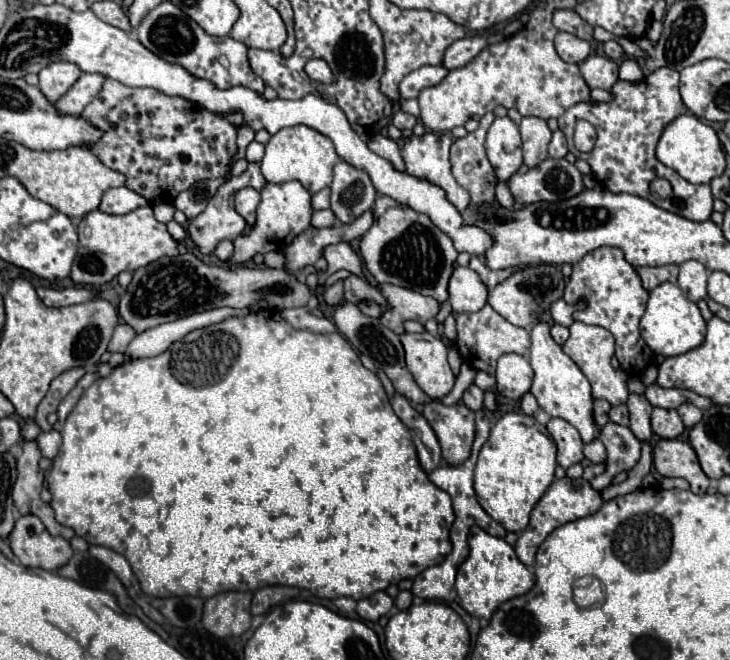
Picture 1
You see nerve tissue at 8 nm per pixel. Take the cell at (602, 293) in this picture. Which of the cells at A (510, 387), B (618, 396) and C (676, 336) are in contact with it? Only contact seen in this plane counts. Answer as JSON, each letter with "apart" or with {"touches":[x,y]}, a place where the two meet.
{"A":"apart","B":{"touches":[601,327]},"C":{"touches":[639,328]}}

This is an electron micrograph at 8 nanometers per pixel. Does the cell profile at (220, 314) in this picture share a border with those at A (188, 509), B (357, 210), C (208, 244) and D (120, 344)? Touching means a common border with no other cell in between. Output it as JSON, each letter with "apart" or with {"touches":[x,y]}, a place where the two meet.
{"A":{"touches":[186,335]},"B":"apart","C":"apart","D":{"touches":[129,343]}}

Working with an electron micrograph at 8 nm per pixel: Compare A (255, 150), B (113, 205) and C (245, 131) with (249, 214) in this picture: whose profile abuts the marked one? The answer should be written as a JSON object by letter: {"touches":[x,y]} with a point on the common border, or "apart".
{"A":"apart","B":"apart","C":"apart"}

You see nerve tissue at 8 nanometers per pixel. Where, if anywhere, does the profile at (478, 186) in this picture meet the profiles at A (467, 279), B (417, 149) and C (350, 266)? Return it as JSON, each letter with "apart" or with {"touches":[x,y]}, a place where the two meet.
{"A":"apart","B":{"touches":[455,177]},"C":"apart"}

